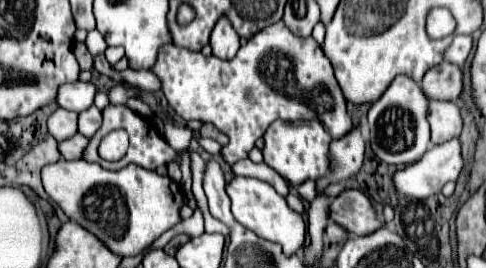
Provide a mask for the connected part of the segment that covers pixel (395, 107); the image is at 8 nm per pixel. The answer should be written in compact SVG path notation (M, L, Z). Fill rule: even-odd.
M397 76L385 90L385 94L369 108L371 148L375 156L395 166L417 162L431 144L427 112L429 98L425 98L425 92L421 92L421 84L409 76Z

